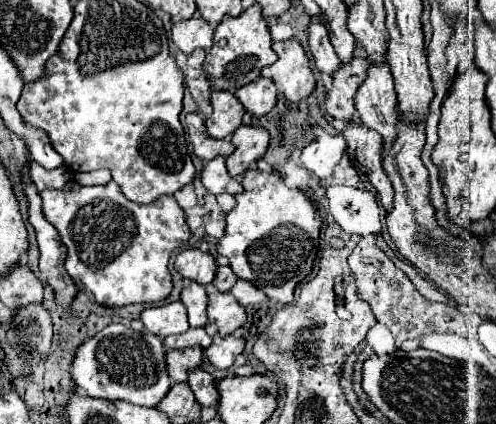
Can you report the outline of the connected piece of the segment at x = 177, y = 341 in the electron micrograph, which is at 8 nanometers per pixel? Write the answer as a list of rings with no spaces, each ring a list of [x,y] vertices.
[[[189,327],[185,333],[181,335],[169,335],[165,337],[165,347],[167,349],[177,349],[177,347],[189,347],[189,345],[199,345],[203,349],[207,349],[207,345],[211,343],[211,337],[205,333],[205,329],[193,329]]]

